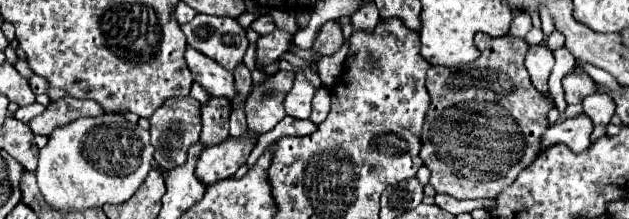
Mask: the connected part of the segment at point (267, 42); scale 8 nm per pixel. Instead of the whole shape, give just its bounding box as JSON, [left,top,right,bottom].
[255,30,293,66]

